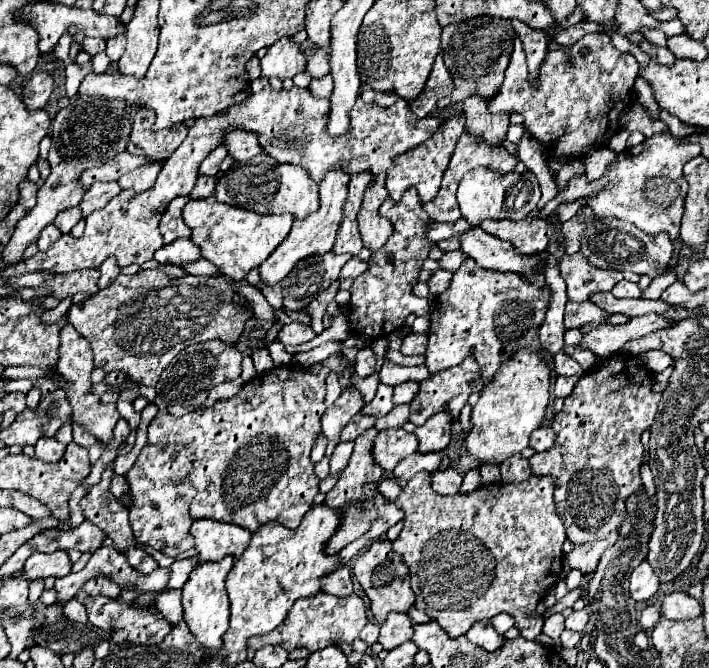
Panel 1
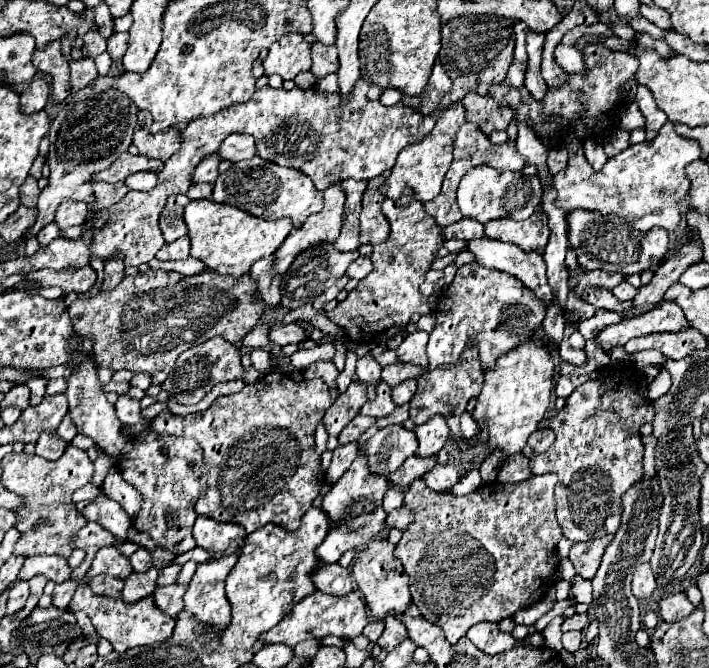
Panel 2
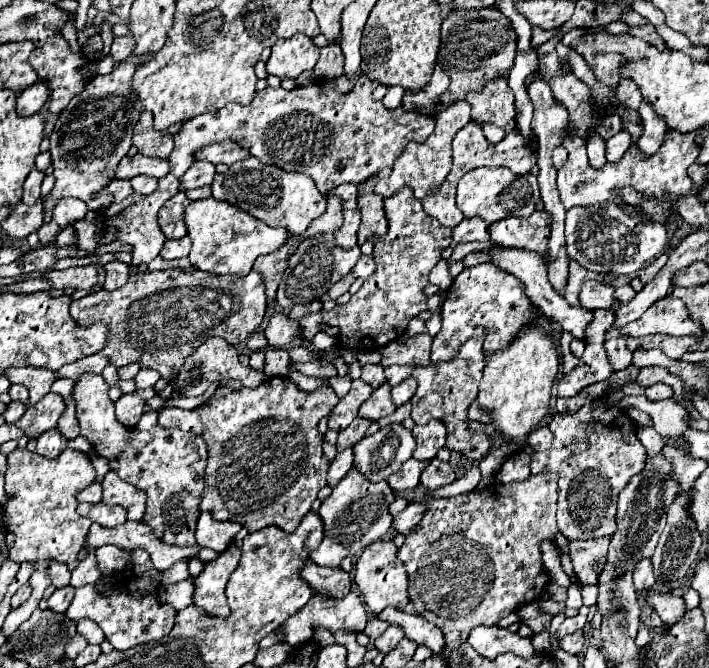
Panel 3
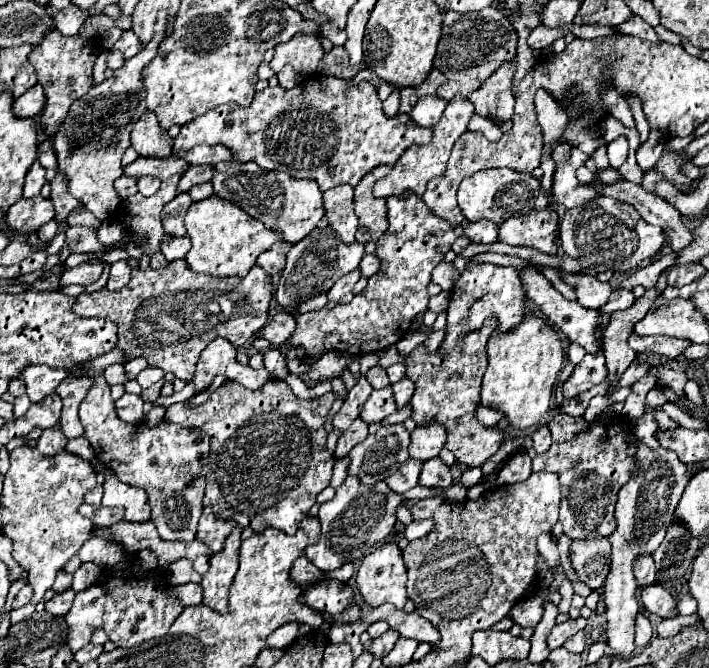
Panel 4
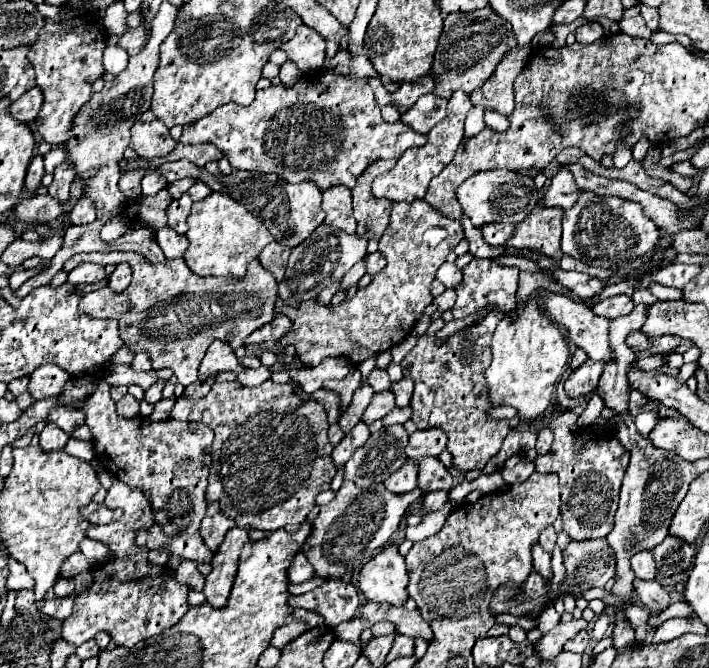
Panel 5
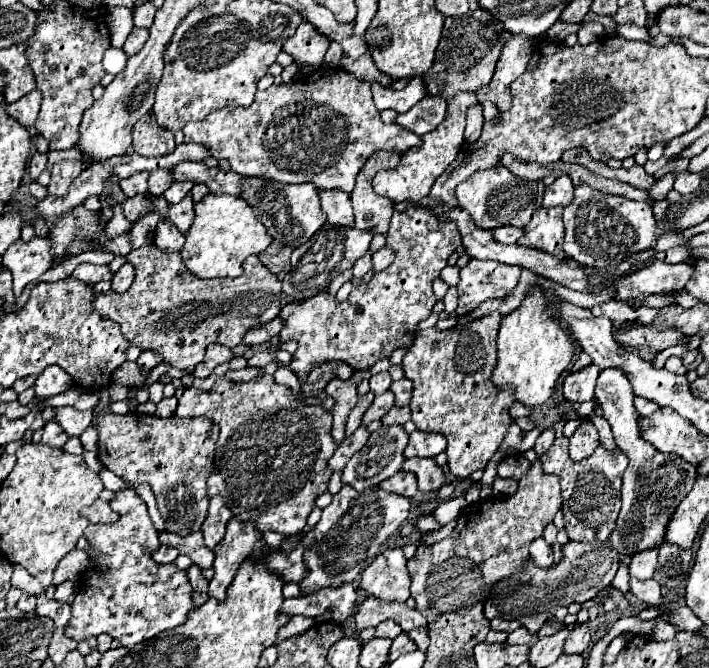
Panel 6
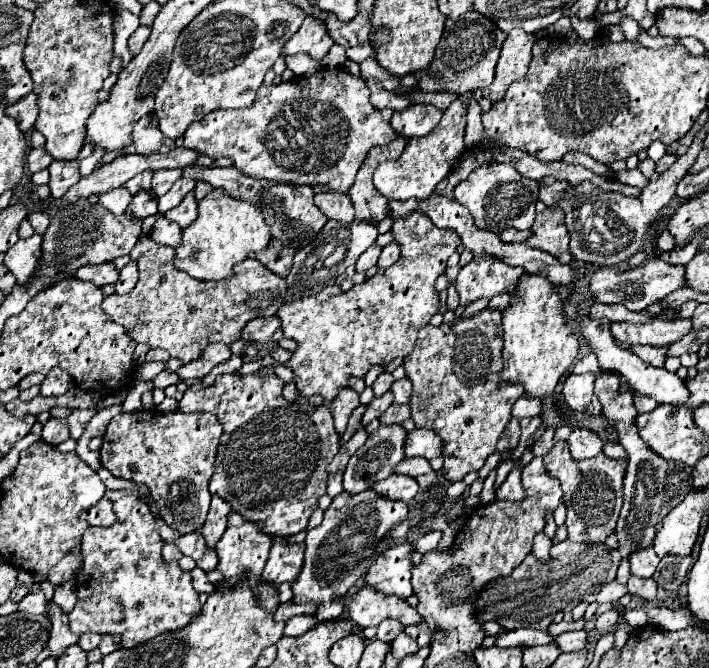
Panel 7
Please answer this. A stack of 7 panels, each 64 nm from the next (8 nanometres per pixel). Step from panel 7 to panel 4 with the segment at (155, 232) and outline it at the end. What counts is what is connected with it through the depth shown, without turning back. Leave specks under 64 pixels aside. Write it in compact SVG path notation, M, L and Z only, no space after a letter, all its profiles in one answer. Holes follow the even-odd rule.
M164 234L164 236L162 236L162 248L160 248L160 250L162 250L162 254L166 256L168 262L186 258L186 254L188 254L188 250L190 250L190 238L188 238L188 236L176 238L176 236Z

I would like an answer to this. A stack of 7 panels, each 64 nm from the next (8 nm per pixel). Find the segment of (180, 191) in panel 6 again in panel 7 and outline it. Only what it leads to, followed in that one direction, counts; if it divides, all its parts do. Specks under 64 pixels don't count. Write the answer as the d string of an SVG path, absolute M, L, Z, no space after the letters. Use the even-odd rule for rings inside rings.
M178 180L162 198L158 198L158 214L166 214L170 208L174 208L188 192L192 192L196 186L196 180Z

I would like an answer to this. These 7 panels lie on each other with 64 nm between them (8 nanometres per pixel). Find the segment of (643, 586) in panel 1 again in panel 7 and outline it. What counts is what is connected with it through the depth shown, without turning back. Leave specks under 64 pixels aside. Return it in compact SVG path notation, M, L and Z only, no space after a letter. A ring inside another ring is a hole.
M652 546L650 548L638 548L630 554L630 568L632 568L634 576L652 578L658 564L660 564L660 558Z

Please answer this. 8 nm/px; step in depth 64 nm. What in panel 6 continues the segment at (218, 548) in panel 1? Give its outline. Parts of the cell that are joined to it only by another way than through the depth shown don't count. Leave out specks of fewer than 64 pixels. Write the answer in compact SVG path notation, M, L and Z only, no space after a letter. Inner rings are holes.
M214 496L210 500L210 508L208 508L208 516L202 524L202 534L204 534L204 542L208 548L214 548L224 532L226 532L226 524L230 520L232 512L226 508L226 502L222 500L222 496Z

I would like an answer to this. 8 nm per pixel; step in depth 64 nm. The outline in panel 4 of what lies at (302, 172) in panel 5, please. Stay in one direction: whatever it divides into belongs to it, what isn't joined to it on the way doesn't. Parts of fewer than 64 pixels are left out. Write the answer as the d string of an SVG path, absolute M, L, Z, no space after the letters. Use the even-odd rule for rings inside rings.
M306 76L292 90L282 86L264 88L256 92L254 102L246 108L230 102L226 106L218 106L190 124L184 124L178 138L174 138L174 152L184 152L194 148L196 144L222 144L226 146L236 162L256 162L264 170L286 172L292 178L312 178L318 182L320 190L326 192L338 184L356 186L364 174L380 164L394 166L402 152L412 144L430 144L432 128L416 126L408 114L398 114L394 118L386 118L382 110L382 100L378 92L368 82L352 84L350 80L334 78L334 76Z

